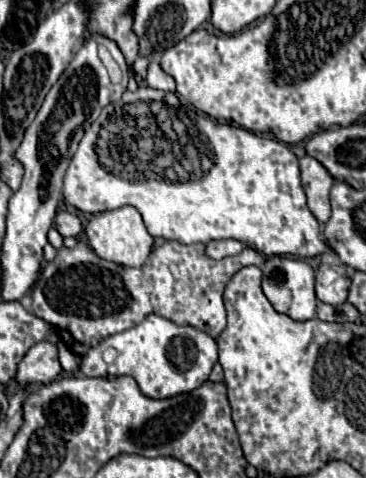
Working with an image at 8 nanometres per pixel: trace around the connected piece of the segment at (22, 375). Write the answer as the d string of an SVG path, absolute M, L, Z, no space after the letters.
M43 340L29 348L25 358L17 366L17 382L19 384L33 384L33 382L53 382L59 376L61 364L57 360L57 346Z

